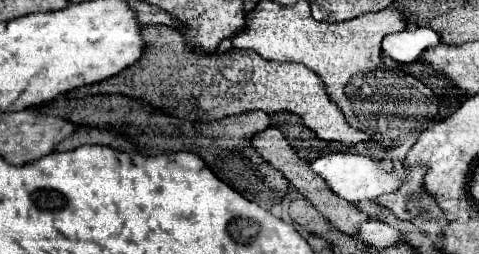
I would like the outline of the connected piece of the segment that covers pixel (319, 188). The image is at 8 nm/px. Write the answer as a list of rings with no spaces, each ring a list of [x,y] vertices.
[[[266,128],[264,132],[254,134],[252,146],[258,150],[258,154],[262,154],[262,158],[266,158],[266,162],[270,162],[270,166],[274,166],[274,170],[282,172],[284,178],[286,178],[286,180],[288,180],[288,182],[336,228],[336,230],[340,230],[340,232],[352,236],[352,234],[356,234],[356,228],[358,228],[362,222],[370,220],[370,218],[368,218],[364,212],[360,212],[354,204],[350,204],[350,202],[338,198],[336,194],[332,194],[332,192],[326,188],[324,180],[318,178],[318,176],[310,170],[308,162],[302,160],[302,158],[294,152],[294,148],[288,144],[288,140],[282,136],[280,130],[276,130],[276,128]]]

